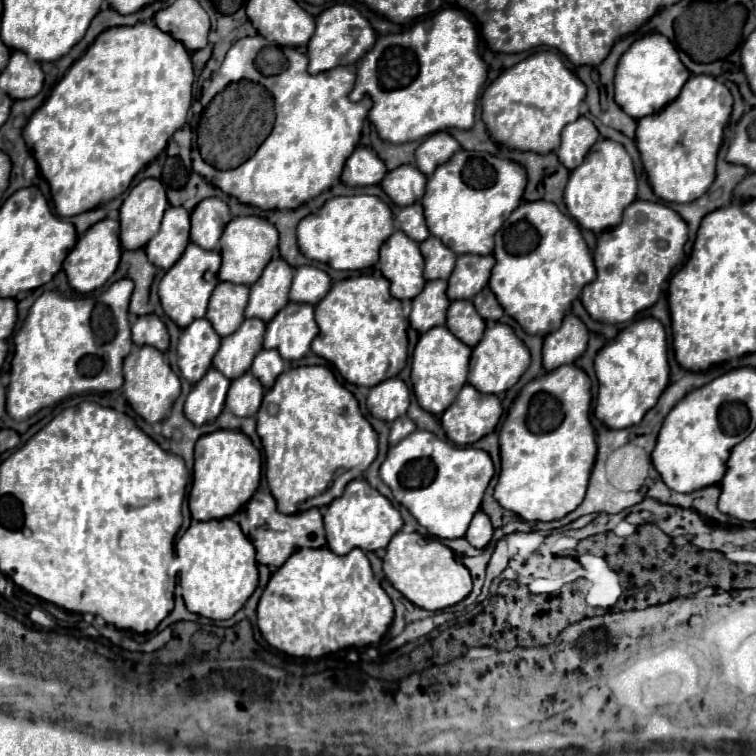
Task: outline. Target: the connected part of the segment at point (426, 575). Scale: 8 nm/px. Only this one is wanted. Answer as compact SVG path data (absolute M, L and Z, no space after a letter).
M398 531L388 543L382 563L384 563L386 579L410 603L428 611L438 611L438 609L456 605L472 591L470 571L462 563L458 563L452 549L442 545L438 539L428 539L428 537L424 539L418 533Z

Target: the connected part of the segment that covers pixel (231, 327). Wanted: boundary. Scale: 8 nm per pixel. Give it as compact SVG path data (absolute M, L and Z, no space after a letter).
M220 281L218 287L212 291L206 319L214 323L214 329L218 331L218 335L226 337L240 327L244 319L248 293L250 289L246 285L236 285L226 281Z

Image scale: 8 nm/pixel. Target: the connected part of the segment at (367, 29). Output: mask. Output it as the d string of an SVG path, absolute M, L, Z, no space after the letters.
M332 5L316 17L316 31L308 41L308 59L310 59L308 71L316 75L320 71L328 71L338 65L346 65L346 67L356 65L358 59L374 45L374 41L376 41L376 31L368 23L368 19L360 15L356 7Z

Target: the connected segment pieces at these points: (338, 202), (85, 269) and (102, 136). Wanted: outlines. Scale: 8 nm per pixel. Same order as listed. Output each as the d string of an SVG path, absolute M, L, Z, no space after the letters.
M374 195L332 197L316 215L308 215L298 223L298 247L314 261L328 263L332 269L360 271L378 261L380 245L392 235L392 213L388 205Z
M102 219L96 225L92 225L78 239L74 251L70 251L70 255L66 257L64 271L68 275L70 287L74 291L78 291L78 293L90 293L90 291L102 287L108 281L108 277L116 271L118 261L120 261L120 253L122 253L122 247L120 247L120 227L118 227L118 221Z
M152 21L132 27L110 27L96 37L88 51L66 71L38 113L24 127L24 141L50 183L50 195L60 217L72 217L124 193L134 175L152 163L174 131L186 123L192 101L194 71L190 53Z

